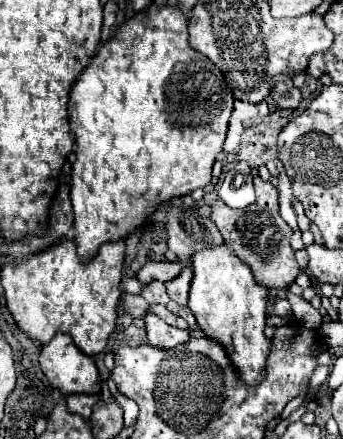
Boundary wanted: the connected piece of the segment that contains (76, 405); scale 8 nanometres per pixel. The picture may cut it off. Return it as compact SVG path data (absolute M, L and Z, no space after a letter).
M87 394L65 396L67 410L69 410L71 414L79 414L79 416L85 418L85 420L89 420L89 416L91 416L91 408L93 408L93 404L95 404L97 400L99 400L97 394L91 394L91 396L87 396Z

